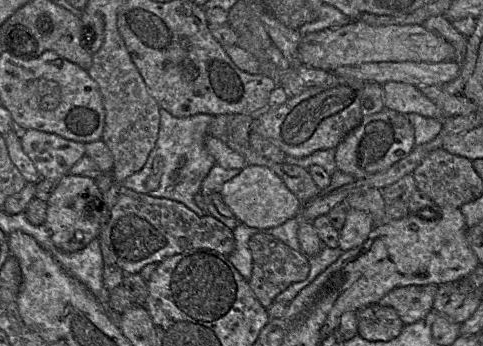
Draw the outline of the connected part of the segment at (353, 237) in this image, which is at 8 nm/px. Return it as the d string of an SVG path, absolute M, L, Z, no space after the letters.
M349 208L344 226L339 231L339 247L343 252L362 245L374 229L371 216L361 210Z

